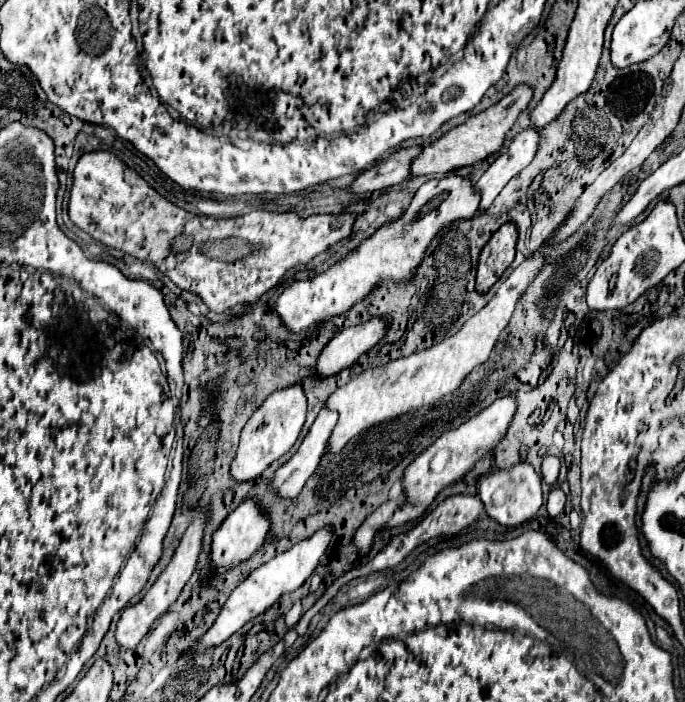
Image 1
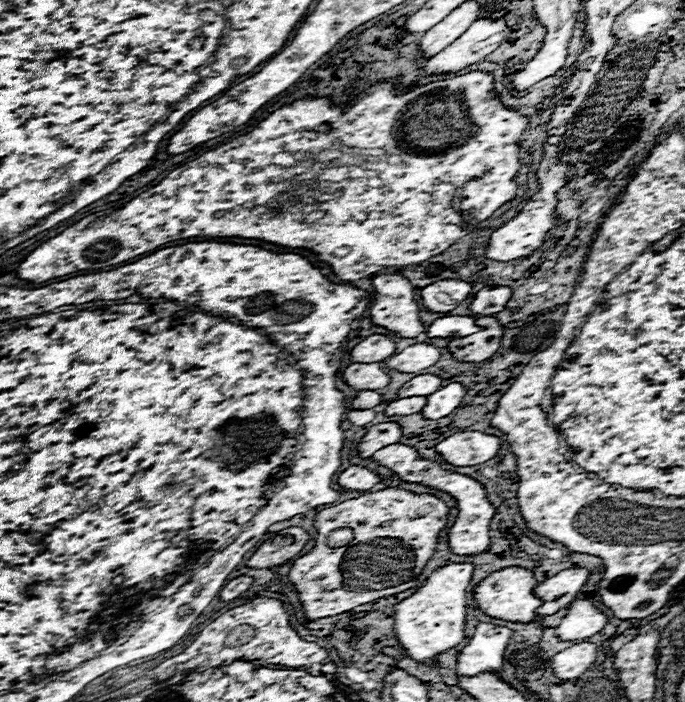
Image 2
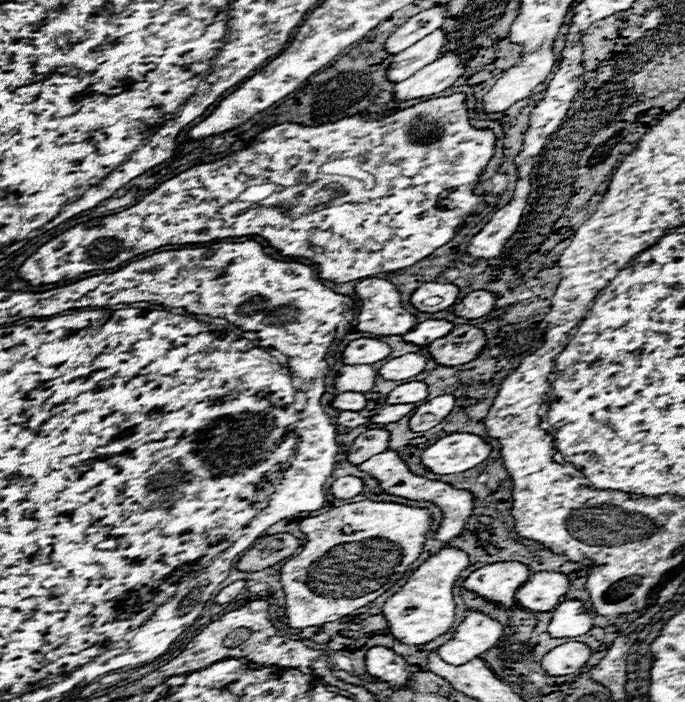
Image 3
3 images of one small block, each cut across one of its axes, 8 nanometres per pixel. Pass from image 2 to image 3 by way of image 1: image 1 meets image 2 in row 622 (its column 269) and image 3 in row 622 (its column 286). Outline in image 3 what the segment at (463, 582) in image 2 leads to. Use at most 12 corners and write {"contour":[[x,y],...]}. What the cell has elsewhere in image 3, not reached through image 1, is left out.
{"contour":[[434,552],[382,606],[390,634],[426,644],[452,628],[466,552]]}

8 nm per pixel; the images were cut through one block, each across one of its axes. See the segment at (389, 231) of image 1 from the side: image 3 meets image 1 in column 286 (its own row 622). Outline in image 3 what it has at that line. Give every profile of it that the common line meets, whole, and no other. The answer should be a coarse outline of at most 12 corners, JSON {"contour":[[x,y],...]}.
{"contour":[[424,508],[304,518],[280,570],[288,626],[336,622],[420,556]]}

